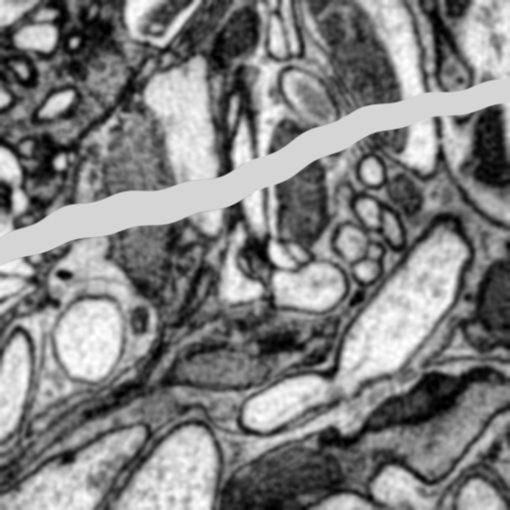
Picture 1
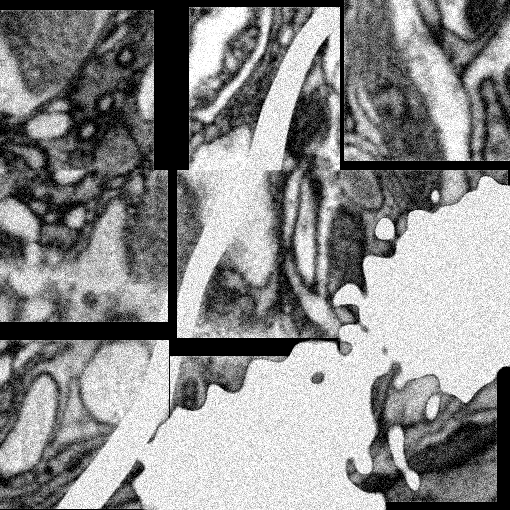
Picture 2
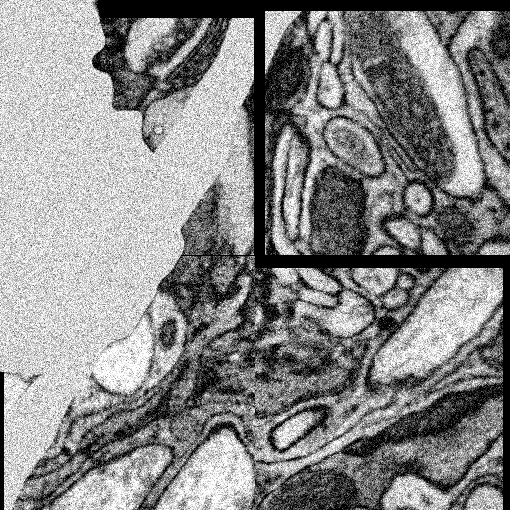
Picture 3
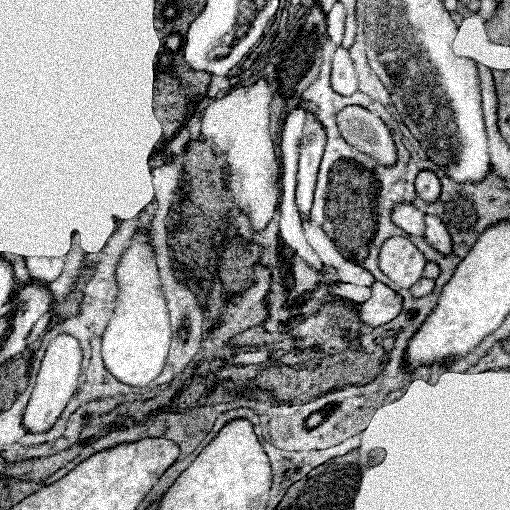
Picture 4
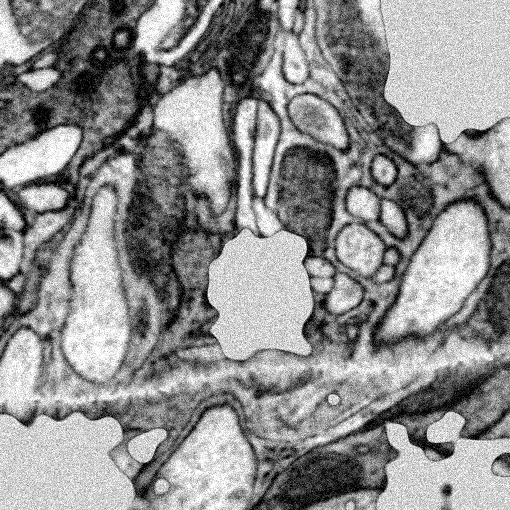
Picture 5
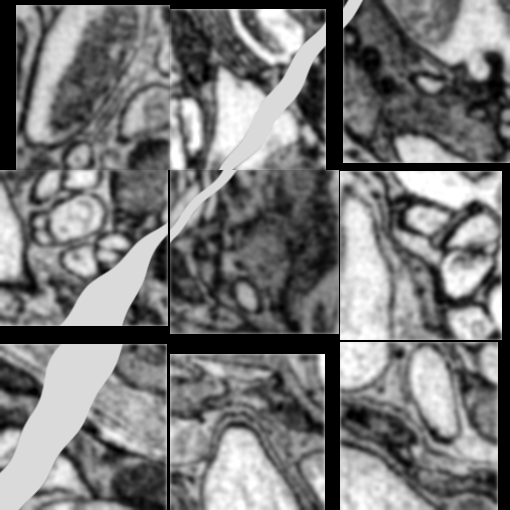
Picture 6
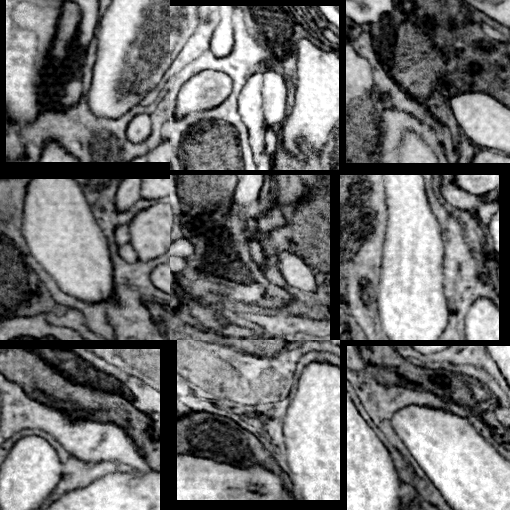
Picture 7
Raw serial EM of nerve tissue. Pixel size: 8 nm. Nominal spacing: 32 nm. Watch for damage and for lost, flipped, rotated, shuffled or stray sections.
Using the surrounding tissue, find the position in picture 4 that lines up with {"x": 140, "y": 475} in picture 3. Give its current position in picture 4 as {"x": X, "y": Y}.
{"x": 147, "y": 468}

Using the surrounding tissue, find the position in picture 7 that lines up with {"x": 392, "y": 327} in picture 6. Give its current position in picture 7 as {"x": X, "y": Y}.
{"x": 443, "y": 287}

